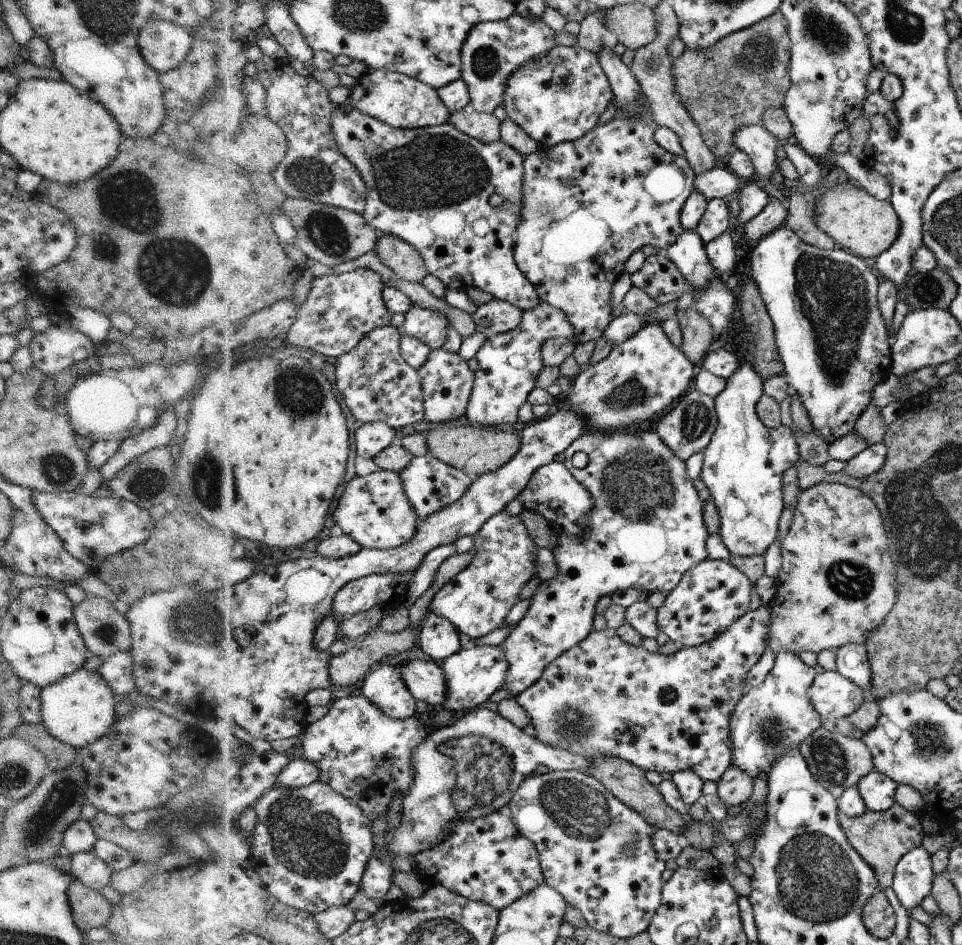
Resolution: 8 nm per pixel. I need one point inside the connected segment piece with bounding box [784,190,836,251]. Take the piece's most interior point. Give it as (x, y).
(800, 220)

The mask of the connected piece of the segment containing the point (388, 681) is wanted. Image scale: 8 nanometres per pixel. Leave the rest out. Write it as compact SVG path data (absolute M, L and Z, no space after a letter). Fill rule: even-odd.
M402 662L380 663L363 684L363 695L378 704L388 716L408 720L418 716L418 699L402 674Z

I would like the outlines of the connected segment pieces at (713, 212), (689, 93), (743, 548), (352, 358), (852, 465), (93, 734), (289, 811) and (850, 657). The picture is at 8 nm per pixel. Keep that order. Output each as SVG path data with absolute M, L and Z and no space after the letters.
M710 199L695 231L701 235L705 244L708 244L710 240L716 240L729 231L729 225L733 224L733 221L732 213L724 200Z
M780 10L767 16L756 24L725 36L712 48L704 50L685 49L683 54L672 62L675 65L678 96L700 129L706 146L714 153L715 158L724 158L734 154L734 135L738 128L750 125L762 125L764 112L772 107L782 106L786 91L790 88L789 33L786 18Z
M746 330L739 347L743 350L743 361L736 372L728 379L728 386L720 395L716 396L716 411L718 424L712 442L704 450L704 470L701 472L702 480L710 490L710 496L720 515L720 538L729 550L732 557L750 557L763 555L778 534L778 520L784 510L784 474L794 467L800 460L798 444L789 428L781 425L770 429L757 415L757 403L764 394L764 378L755 369L752 360L746 360L750 342Z
M394 324L376 328L352 352L334 361L339 391L360 422L388 422L402 430L426 419L425 380L402 354L402 338L403 331Z
M884 442L874 443L869 445L864 452L860 452L851 458L846 464L846 469L843 470L852 476L852 478L862 478L872 476L876 472L881 471L886 464L886 459L889 456L889 446Z
M85 667L58 680L56 684L43 688L41 702L43 723L48 732L60 742L77 750L90 746L94 741L106 736L114 724L115 694L98 671L90 672Z
M320 781L302 788L284 788L277 784L254 806L251 823L247 827L247 838L242 855L248 865L254 864L254 873L259 875L264 886L280 902L320 915L330 908L346 906L362 891L362 880L375 857L376 834L374 821L359 803L336 792L330 784Z
M846 644L836 654L836 670L848 680L854 681L868 698L874 698L874 680L866 647L862 644Z

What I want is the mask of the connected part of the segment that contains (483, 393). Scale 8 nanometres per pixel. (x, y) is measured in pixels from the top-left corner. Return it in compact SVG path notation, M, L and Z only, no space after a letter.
M541 299L538 300L536 307L524 312L524 318L516 329L500 335L486 337L483 346L475 354L480 368L474 374L474 386L472 386L472 394L470 394L470 406L467 412L470 425L494 428L499 424L516 422L518 408L526 402L526 396L536 387L536 378L538 378L542 367L545 366L541 357L542 348L550 339L557 338L570 339L574 346L580 344L581 339L566 316L566 312L562 312L560 308L554 308L552 304L548 304Z

